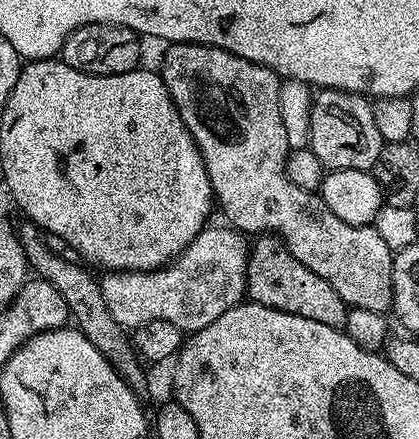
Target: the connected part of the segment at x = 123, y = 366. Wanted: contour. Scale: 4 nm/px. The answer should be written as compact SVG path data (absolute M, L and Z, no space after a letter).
M24 221L21 224L18 227L18 234L22 249L26 253L29 268L35 274L37 271L40 274L37 276L43 282L54 285L58 289L58 293L62 293L62 297L68 306L69 316L74 320L78 330L90 341L90 345L97 347L107 357L114 370L123 379L126 379L131 387L140 389L144 383L144 371L140 368L142 366L141 360L133 348L129 332L118 321L114 321L114 317L110 317L99 282L95 278L91 279L83 271L85 268L79 262L58 257L58 253L50 253L50 249L44 243L44 235L35 223Z

